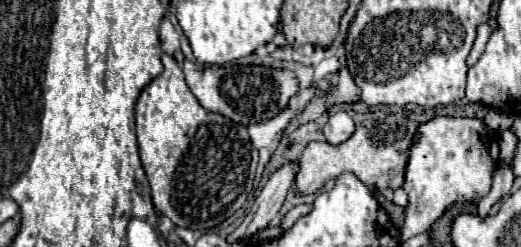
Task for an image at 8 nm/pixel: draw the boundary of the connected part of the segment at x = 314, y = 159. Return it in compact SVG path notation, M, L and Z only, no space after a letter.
M382 115L380 119L366 119L354 135L340 143L338 147L328 143L308 143L298 159L298 171L294 179L294 187L300 195L312 195L324 187L324 183L334 181L342 173L354 173L364 185L384 189L398 189L404 183L404 163L408 157L408 145L412 145L412 137L416 135L416 123L406 117Z

